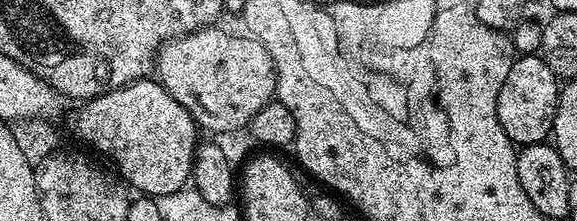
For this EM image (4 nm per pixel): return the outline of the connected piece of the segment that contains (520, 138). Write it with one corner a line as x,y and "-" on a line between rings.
519,54
515,58
512,69
508,69
508,77
504,77
504,85
500,85
500,97
496,101
500,125
511,143
544,143
551,138
559,90
560,79
554,75
540,54

